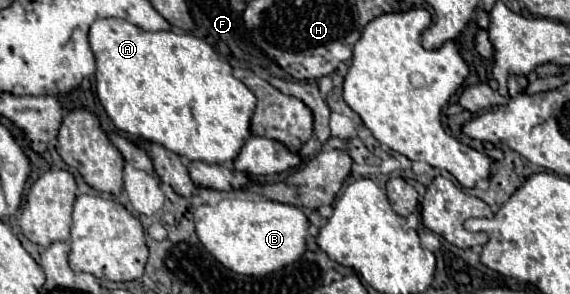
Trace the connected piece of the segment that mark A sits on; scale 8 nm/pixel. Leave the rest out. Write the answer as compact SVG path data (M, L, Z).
M101 18L91 26L89 44L97 60L95 84L99 100L119 130L161 144L187 160L201 160L207 164L235 160L241 146L251 138L249 122L257 98L233 76L229 62L221 60L205 40L193 34L147 32L121 18Z

